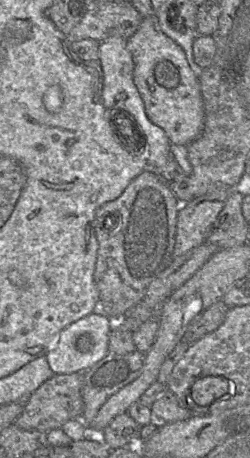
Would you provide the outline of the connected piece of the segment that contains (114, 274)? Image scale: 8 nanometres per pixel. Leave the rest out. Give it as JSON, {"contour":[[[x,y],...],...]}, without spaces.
{"contour":[[[144,170],[117,199],[96,210],[98,252],[94,282],[100,297],[98,311],[112,320],[120,320],[142,300],[148,286],[172,264],[181,205],[158,174]]]}

